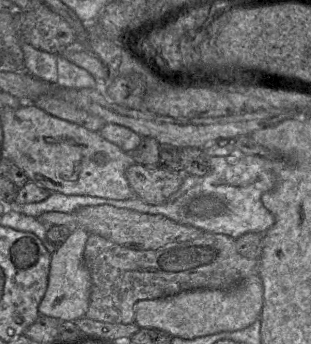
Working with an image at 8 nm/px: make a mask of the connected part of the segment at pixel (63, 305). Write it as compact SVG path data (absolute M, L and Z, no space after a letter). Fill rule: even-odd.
M80 227L71 229L66 241L51 255L46 293L38 306L39 316L60 321L75 321L85 317L92 286L91 274L84 262L84 249L89 233Z

